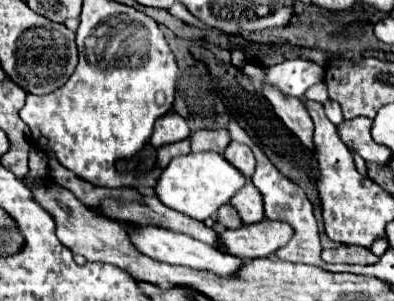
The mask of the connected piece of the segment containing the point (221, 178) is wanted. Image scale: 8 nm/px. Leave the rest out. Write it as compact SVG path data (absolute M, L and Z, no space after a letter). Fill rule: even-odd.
M201 151L175 157L161 173L155 193L167 207L181 211L193 219L205 221L217 209L233 199L233 195L247 183L245 175L237 171L231 163L225 163L225 157L215 151Z

